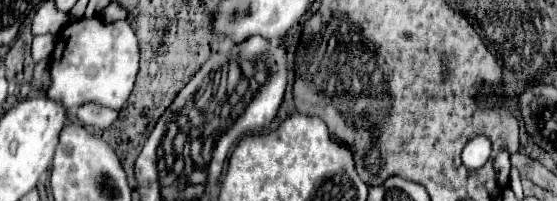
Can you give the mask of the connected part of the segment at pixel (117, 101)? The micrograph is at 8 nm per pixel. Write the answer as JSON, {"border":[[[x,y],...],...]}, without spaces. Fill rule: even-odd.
{"border":[[[98,16],[74,20],[58,34],[50,58],[48,98],[60,102],[66,110],[96,102],[120,110],[130,96],[138,72],[138,40],[126,20],[104,24]]]}

